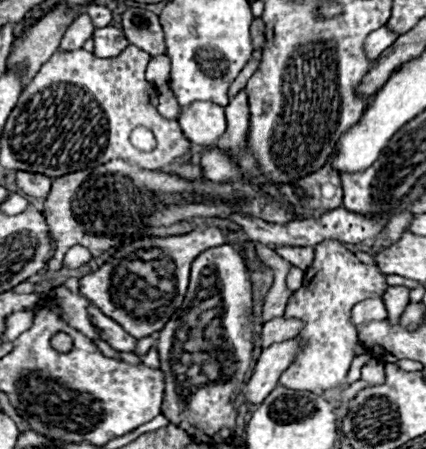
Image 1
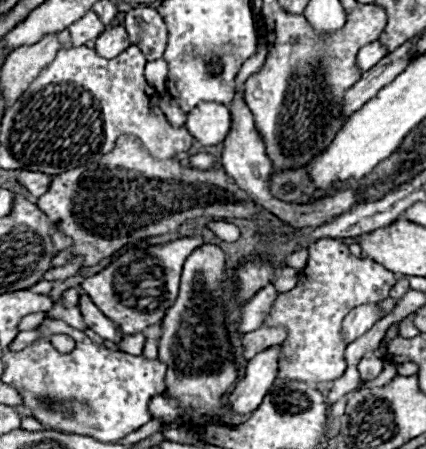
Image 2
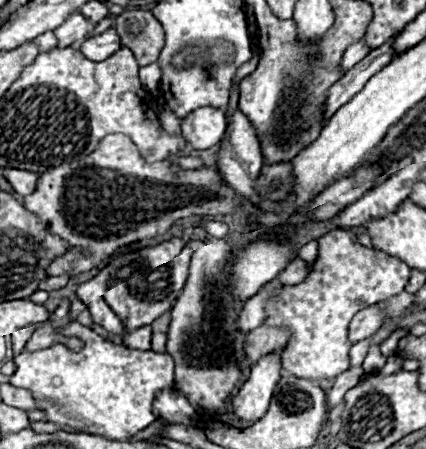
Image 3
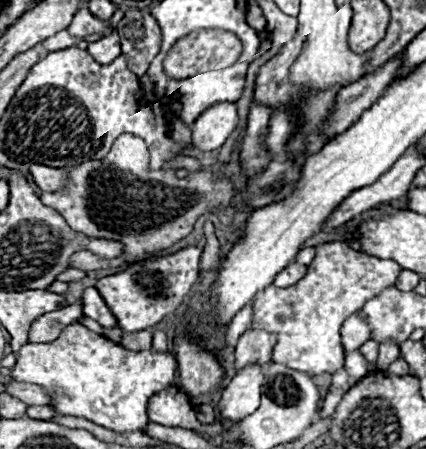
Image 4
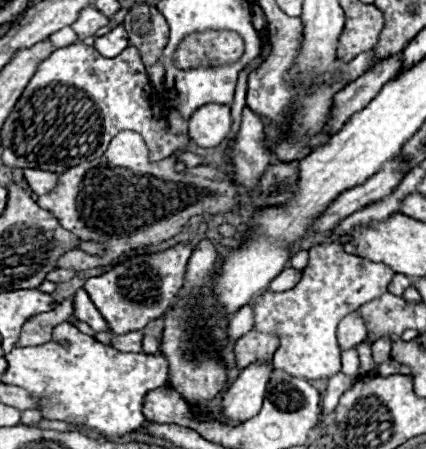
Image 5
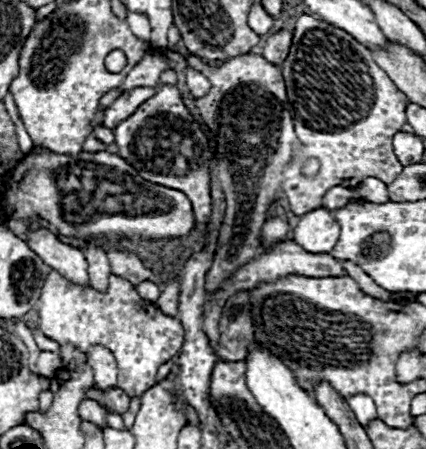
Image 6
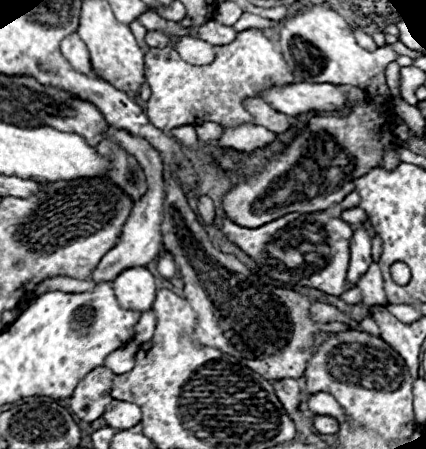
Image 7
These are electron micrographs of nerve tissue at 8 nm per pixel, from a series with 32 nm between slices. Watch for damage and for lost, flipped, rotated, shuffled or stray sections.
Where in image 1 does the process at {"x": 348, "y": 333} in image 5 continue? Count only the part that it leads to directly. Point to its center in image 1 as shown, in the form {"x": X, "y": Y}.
{"x": 371, "y": 310}

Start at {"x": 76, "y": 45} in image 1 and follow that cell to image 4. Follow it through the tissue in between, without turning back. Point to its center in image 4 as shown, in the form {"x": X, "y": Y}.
{"x": 85, "y": 23}

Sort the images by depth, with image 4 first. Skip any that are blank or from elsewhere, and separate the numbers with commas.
4, 5, 3, 2, 7, 6, 1

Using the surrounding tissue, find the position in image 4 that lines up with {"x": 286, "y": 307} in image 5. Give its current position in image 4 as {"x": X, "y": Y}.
{"x": 288, "y": 304}

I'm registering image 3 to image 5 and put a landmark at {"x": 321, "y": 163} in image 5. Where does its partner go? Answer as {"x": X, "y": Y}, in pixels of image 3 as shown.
{"x": 310, "y": 158}

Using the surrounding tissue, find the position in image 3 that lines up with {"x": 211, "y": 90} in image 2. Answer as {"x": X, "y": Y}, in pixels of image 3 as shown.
{"x": 206, "y": 94}

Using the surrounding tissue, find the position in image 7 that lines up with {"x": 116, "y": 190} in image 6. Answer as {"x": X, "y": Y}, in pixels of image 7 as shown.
{"x": 305, "y": 184}

